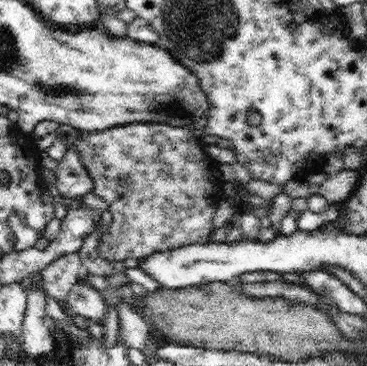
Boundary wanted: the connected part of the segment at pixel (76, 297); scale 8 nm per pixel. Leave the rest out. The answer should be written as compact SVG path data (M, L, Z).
M77 280L69 292L67 303L75 315L81 315L95 323L106 325L105 314L108 312L108 305L101 292L93 288L89 282L83 284Z

